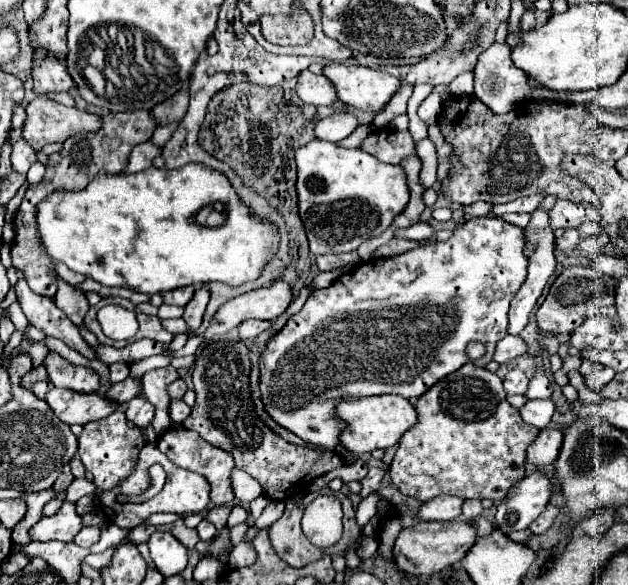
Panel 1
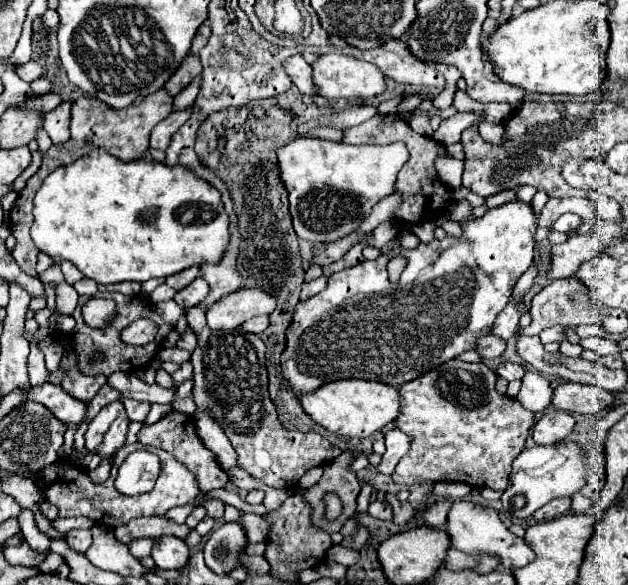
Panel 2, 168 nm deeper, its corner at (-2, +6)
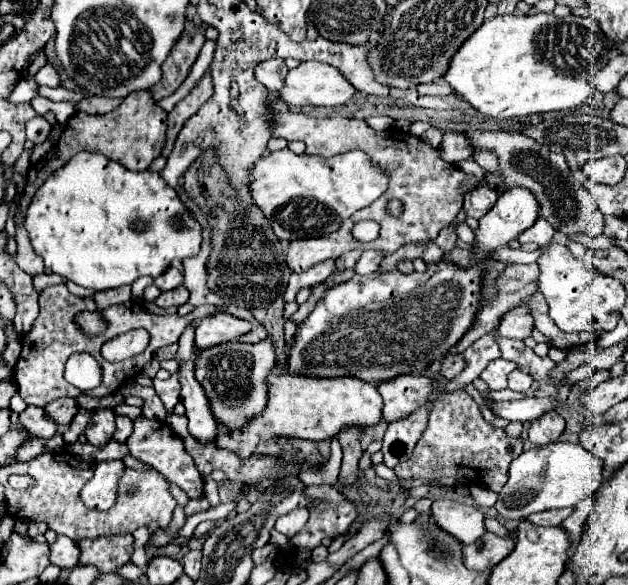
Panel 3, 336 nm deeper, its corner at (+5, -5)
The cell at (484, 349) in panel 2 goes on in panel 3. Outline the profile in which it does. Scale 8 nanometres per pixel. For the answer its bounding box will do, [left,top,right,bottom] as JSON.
[441,354,467,378]

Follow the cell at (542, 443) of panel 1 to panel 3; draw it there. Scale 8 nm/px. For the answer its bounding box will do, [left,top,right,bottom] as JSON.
[529,412,565,446]

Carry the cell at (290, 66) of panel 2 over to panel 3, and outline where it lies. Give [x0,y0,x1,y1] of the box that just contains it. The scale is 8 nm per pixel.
[255,58,289,92]

